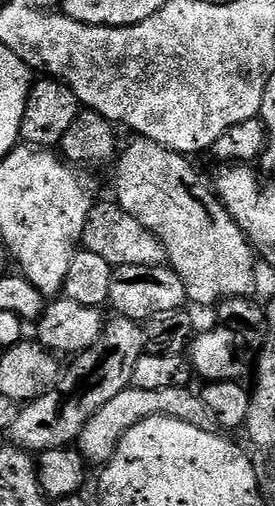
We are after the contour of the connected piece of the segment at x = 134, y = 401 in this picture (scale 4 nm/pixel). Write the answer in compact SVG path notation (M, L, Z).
M170 386L170 390L142 390L141 388L128 387L122 390L115 398L110 398L102 410L98 410L90 422L82 430L78 441L78 451L89 465L103 466L107 464L108 459L116 453L118 442L130 430L130 426L136 426L151 416L169 416L178 418L182 422L190 422L190 426L198 426L198 430L219 433L221 431L220 423L206 410L206 402L199 391L192 392L191 387L179 388Z

